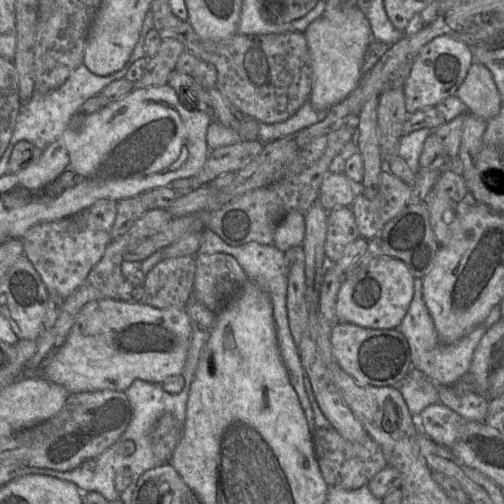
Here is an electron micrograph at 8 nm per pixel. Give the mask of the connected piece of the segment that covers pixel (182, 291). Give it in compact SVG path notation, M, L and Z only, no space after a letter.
M194 257L161 259L145 275L143 303L155 308L185 308L193 293Z

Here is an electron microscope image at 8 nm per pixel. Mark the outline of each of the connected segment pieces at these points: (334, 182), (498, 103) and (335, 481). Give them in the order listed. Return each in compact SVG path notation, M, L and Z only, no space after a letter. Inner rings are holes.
M329 171L321 184L319 203L327 210L351 207L355 196L363 193L363 185L354 183L344 174Z
M473 62L456 96L466 105L470 114L488 122L495 117L503 104L490 70Z
M332 427L316 428L312 433L312 439L320 471L329 487L358 489L367 485L378 472L388 466L381 447L371 437L361 442L352 442Z

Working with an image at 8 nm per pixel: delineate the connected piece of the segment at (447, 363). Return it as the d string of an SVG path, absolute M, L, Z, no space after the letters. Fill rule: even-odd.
M415 278L413 299L397 327L406 337L411 352L413 368L401 381L400 390L412 416L420 415L427 406L441 401L438 386L452 384L470 372L476 347L490 327L500 319L501 309L498 304L491 309L487 318L469 333L452 343L443 343L437 335L433 319L423 300L423 279Z

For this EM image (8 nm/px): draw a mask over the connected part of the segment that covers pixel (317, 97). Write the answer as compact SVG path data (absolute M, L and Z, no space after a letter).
M359 6L347 10L338 19L323 16L309 24L304 32L310 55L313 87L310 103L315 110L329 110L346 99L358 86L366 50L373 41L366 11Z

